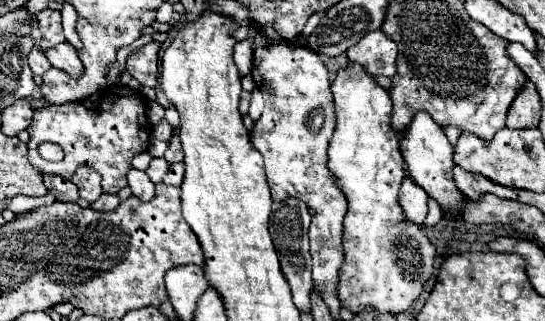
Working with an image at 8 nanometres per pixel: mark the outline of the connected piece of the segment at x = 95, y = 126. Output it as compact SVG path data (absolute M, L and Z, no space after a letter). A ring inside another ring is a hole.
M115 88L111 92L111 96L117 96L115 102L115 110L87 110L83 104L65 104L61 108L39 108L33 114L33 120L27 128L31 140L29 140L29 160L33 162L33 166L43 172L43 174L59 174L65 178L71 178L73 172L77 170L79 164L87 164L91 166L95 172L101 174L103 178L103 192L119 192L123 188L123 174L127 174L131 170L131 158L135 154L141 154L147 150L149 146L149 138L151 138L151 126L147 122L147 106L145 102L137 96L137 94L127 94L121 96L121 92L133 92L129 88ZM41 142L55 142L63 148L65 152L65 160L63 162L47 162L39 156L37 146Z

